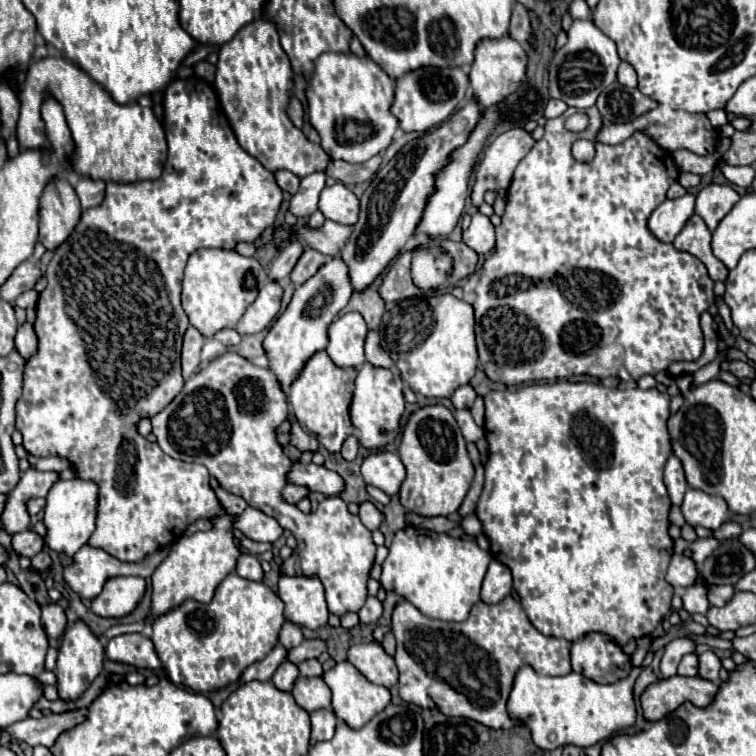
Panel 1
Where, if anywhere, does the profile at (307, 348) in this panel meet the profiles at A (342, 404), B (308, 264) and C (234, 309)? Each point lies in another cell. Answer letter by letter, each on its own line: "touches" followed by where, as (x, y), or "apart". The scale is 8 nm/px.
A: touches (304, 367)
B: touches (313, 274)
C: apart

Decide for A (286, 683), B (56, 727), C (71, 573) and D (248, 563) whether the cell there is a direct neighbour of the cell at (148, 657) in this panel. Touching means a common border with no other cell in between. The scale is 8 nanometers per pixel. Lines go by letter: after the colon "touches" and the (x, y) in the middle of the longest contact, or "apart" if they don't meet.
A: apart
B: apart
C: apart
D: apart

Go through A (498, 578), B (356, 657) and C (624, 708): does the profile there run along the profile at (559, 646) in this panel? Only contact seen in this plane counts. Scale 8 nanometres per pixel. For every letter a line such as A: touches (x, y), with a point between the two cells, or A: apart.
A: touches (494, 603)
B: touches (397, 670)
C: touches (512, 685)

